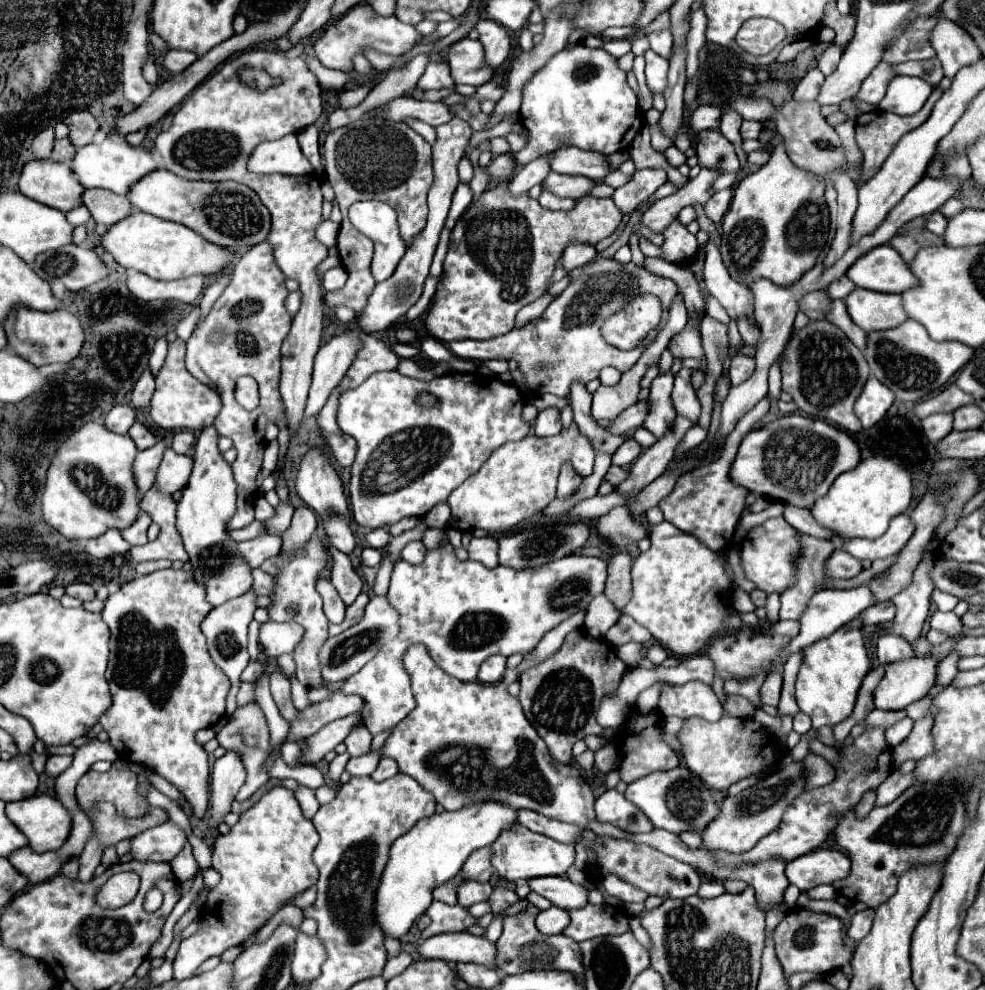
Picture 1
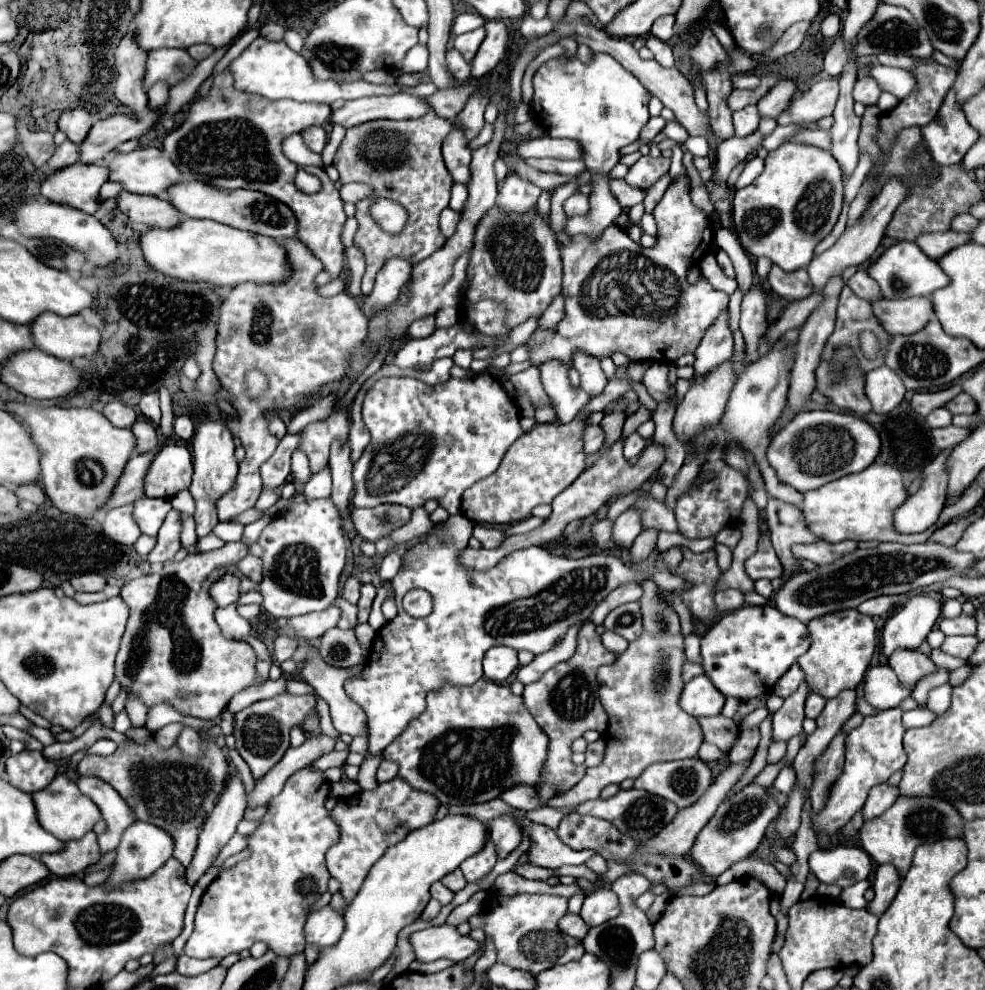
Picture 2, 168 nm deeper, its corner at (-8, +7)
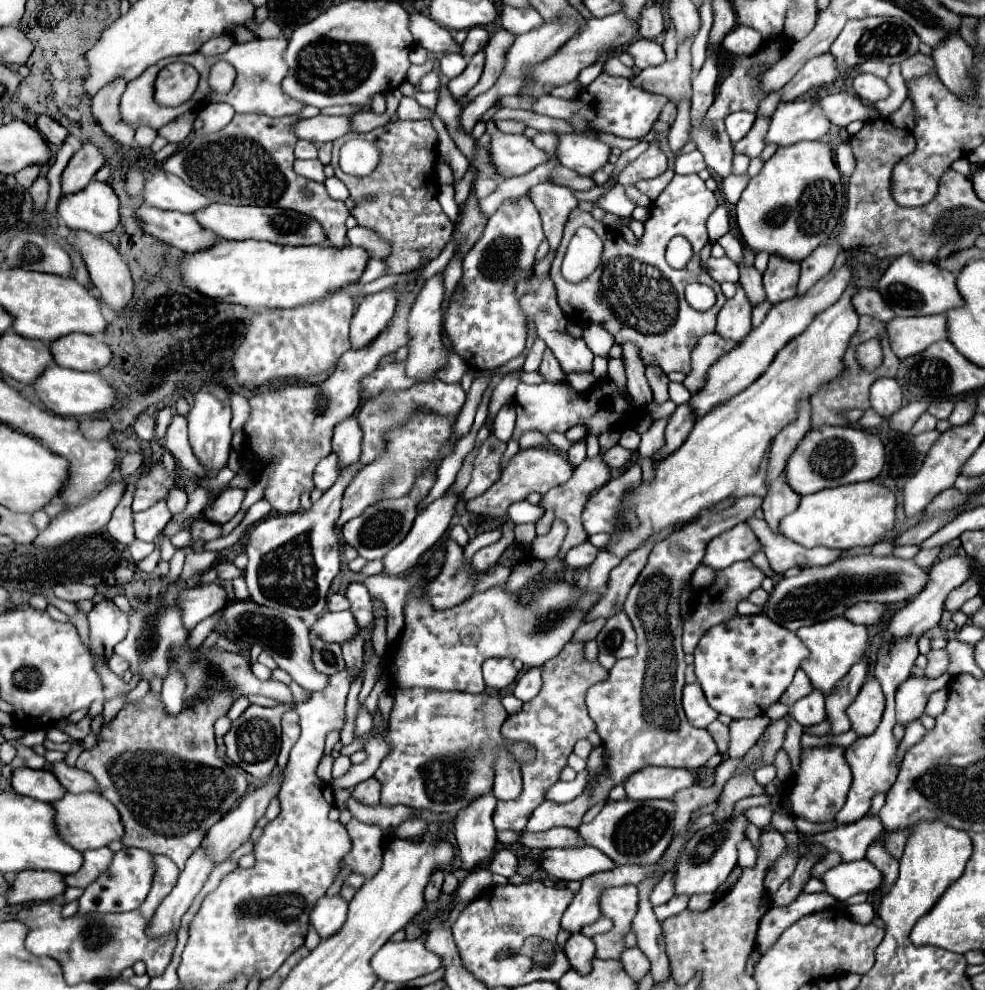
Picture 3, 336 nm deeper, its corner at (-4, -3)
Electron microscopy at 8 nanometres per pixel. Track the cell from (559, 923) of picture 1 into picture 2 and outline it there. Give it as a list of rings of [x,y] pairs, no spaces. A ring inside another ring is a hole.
[[[566,914],[566,916],[558,922],[558,926],[560,926],[562,932],[566,932],[566,934],[578,938],[578,940],[582,940],[582,938],[586,936],[586,932],[588,932],[588,926],[584,924],[584,920],[582,920],[578,914]]]

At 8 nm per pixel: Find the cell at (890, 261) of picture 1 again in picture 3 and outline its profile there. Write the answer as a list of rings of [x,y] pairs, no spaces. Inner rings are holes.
[[[912,256],[896,258],[884,276],[878,282],[878,292],[886,300],[886,304],[898,316],[930,316],[930,314],[946,314],[952,308],[964,306],[964,300],[956,288],[956,276],[936,264],[920,262]]]

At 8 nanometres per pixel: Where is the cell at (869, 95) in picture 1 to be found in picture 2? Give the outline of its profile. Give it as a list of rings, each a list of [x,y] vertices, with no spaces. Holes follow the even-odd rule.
[[[866,76],[866,78],[860,78],[854,86],[854,100],[870,106],[870,104],[876,104],[878,98],[880,98],[882,90],[878,88],[878,82],[872,78],[872,76]]]

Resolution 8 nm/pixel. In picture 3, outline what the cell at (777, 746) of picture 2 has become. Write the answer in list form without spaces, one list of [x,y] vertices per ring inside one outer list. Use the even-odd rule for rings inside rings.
[[[762,766],[758,772],[756,772],[756,782],[758,784],[768,784],[768,782],[772,782],[774,780],[774,776],[776,776],[776,768],[774,766]]]

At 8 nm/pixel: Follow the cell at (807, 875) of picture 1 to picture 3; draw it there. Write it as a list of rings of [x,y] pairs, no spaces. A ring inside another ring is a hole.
[[[868,860],[860,862],[844,862],[834,868],[830,868],[822,882],[826,884],[826,892],[832,894],[836,900],[844,902],[854,894],[870,894],[882,888],[884,876],[880,876],[880,870],[870,864]]]

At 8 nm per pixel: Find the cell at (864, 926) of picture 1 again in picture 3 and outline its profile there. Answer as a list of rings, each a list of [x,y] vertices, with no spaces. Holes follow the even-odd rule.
[[[876,838],[872,842],[872,846],[866,852],[866,858],[884,872],[884,888],[880,894],[886,894],[888,888],[894,884],[894,880],[898,878],[898,860],[884,848],[884,842],[880,838]]]

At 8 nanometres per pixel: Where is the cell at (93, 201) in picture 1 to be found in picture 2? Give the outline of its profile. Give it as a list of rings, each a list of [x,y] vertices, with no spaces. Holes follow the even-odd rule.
[[[120,192],[118,208],[130,220],[140,222],[144,226],[172,228],[182,220],[176,208],[168,200],[162,200],[158,196],[140,196],[140,194],[130,194],[130,192]]]

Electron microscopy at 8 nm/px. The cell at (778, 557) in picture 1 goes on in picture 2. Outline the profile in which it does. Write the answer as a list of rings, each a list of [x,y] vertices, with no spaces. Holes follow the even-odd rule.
[[[766,530],[762,532],[762,536],[758,540],[756,554],[752,554],[746,560],[746,574],[752,580],[760,580],[760,578],[774,580],[774,578],[780,578],[780,562],[778,562],[778,556],[776,556],[774,548],[772,548],[770,534]]]

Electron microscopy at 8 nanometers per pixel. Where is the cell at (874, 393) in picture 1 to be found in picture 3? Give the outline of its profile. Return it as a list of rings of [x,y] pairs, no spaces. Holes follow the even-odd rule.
[[[878,378],[870,388],[870,404],[882,418],[892,416],[902,406],[902,388],[894,378]]]

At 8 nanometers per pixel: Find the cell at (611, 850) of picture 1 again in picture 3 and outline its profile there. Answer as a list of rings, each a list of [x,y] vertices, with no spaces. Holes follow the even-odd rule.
[[[552,828],[546,832],[528,832],[522,830],[518,836],[518,842],[528,846],[528,848],[574,848],[574,846],[582,846],[582,838],[576,830],[572,828]]]

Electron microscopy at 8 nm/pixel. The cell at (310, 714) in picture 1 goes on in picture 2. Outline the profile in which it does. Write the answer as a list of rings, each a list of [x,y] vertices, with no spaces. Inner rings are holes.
[[[278,694],[270,700],[258,700],[248,708],[234,714],[234,738],[236,750],[250,766],[254,780],[260,780],[274,764],[280,762],[284,752],[290,748],[290,730],[302,726],[308,714],[316,712],[316,696],[296,696],[296,694]]]

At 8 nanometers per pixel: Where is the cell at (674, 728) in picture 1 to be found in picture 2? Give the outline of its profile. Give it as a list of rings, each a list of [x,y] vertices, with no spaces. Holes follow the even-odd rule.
[[[718,714],[718,716],[710,716],[710,718],[698,718],[698,722],[700,722],[702,734],[704,734],[704,742],[716,744],[722,752],[732,746],[732,740],[738,732],[738,726],[734,724],[732,718]]]

